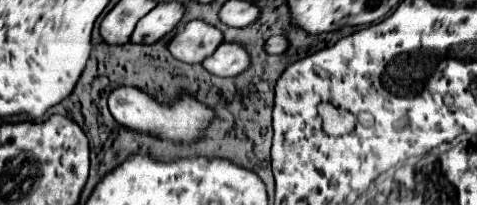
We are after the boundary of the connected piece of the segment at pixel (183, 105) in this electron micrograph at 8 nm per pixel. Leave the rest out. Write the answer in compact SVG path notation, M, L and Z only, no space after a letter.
M117 87L115 91L111 91L109 95L109 111L115 117L115 121L119 121L125 127L131 129L141 129L141 131L149 131L149 133L157 133L165 139L173 139L173 141L191 141L197 137L197 133L201 133L201 129L205 129L211 111L201 105L195 103L195 99L179 99L175 105L167 107L167 105L159 105L155 103L151 97L147 97L143 91L135 89L135 87Z

